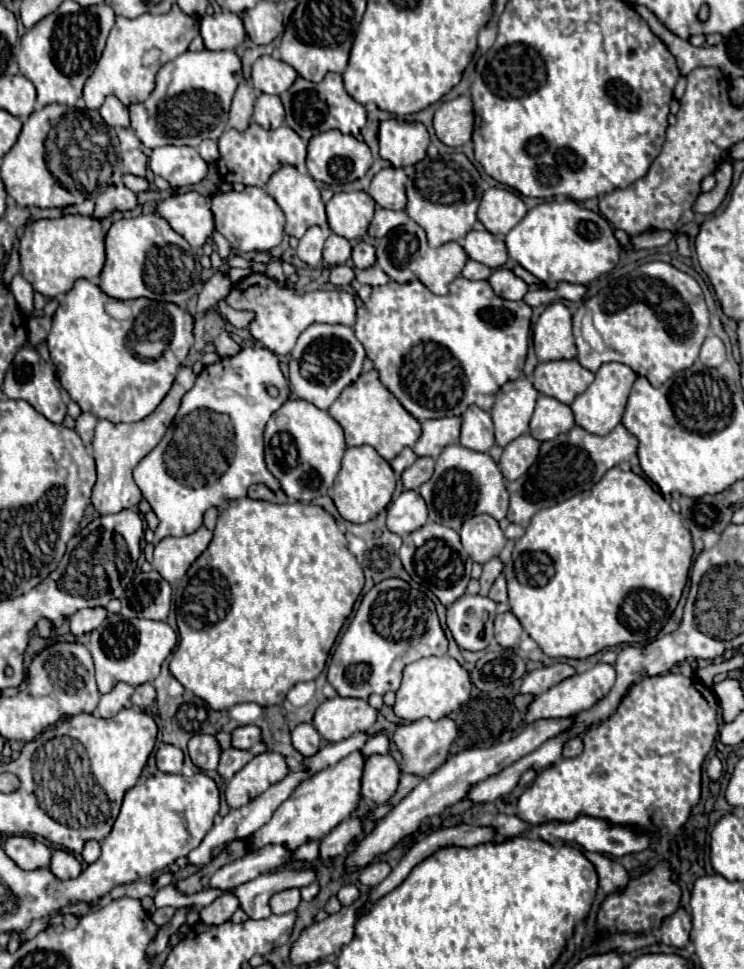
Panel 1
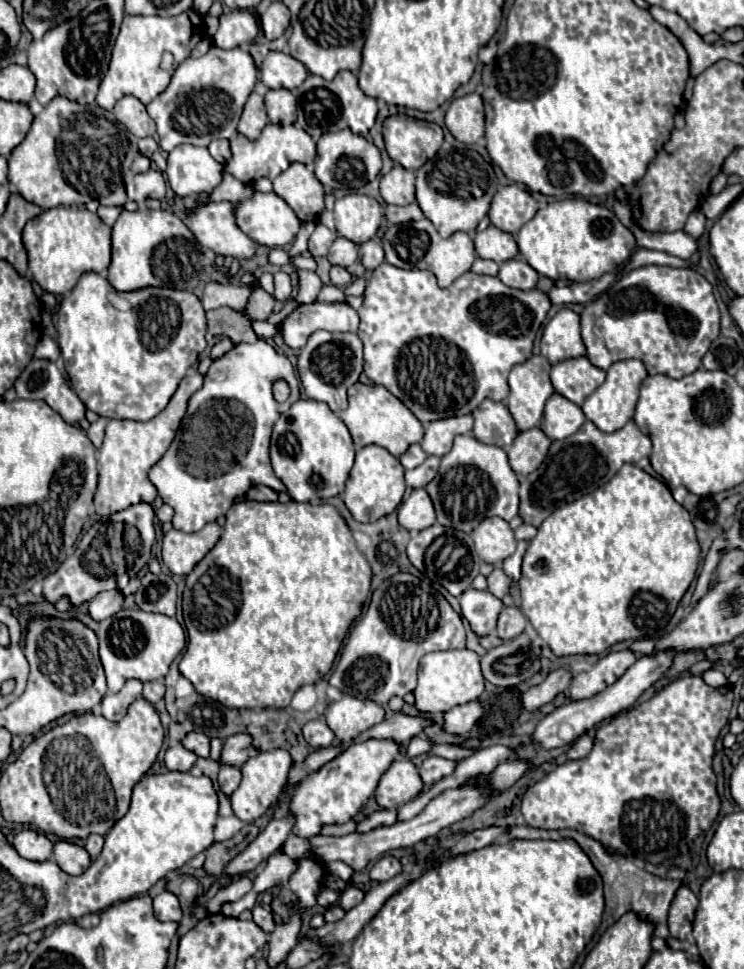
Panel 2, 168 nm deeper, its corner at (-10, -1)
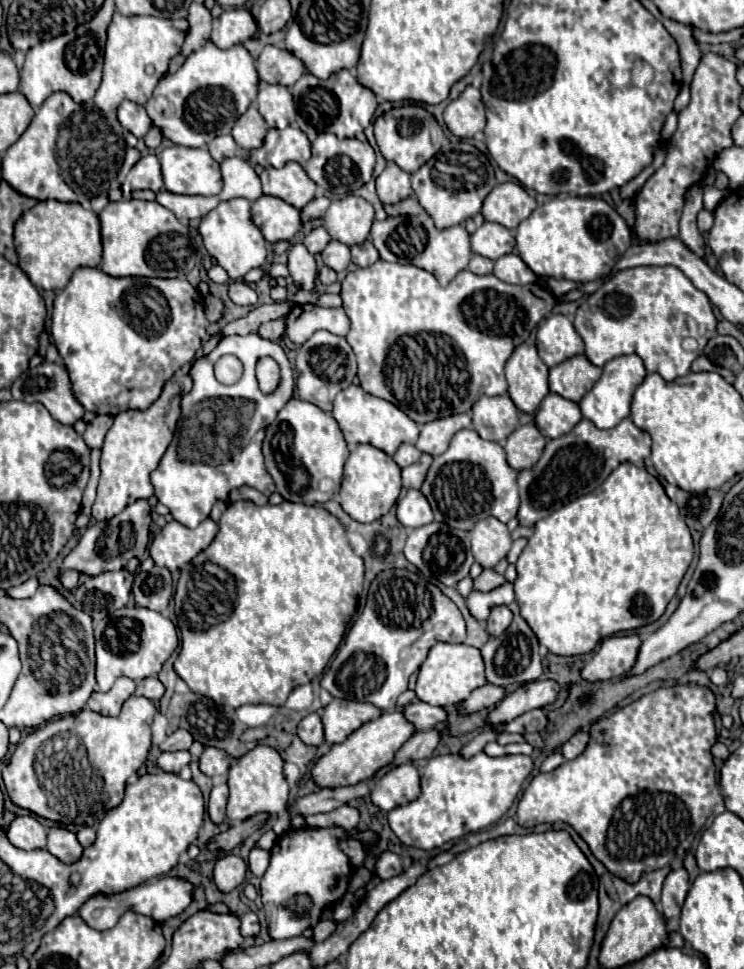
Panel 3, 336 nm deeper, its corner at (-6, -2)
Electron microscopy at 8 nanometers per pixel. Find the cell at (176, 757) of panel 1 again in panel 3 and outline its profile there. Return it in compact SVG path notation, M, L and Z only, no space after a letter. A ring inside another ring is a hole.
M179 750L179 752L163 752L157 758L157 766L163 772L173 772L177 774L183 766L187 766L191 762L191 754L187 750Z

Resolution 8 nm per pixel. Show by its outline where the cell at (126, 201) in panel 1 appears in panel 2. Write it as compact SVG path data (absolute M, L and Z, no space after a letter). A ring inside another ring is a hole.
M149 169L147 173L135 175L133 179L133 193L129 195L131 201L145 201L145 199L165 199L165 181L159 171Z

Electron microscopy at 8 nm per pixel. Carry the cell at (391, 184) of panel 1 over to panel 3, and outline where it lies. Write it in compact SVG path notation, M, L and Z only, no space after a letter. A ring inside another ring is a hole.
M387 162L385 170L377 176L377 194L383 204L395 204L413 194L411 178L395 162Z

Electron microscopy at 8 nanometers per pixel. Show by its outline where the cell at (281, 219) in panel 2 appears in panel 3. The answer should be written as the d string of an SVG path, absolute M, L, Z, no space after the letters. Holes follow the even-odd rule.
M261 196L251 208L253 222L271 244L291 240L301 230L301 212L275 196Z

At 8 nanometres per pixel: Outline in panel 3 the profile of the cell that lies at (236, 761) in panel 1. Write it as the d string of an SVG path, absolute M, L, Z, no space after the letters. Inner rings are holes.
M227 784L215 786L215 788L211 790L211 798L209 798L209 804L207 804L207 812L209 812L209 818L211 818L213 824L221 824L221 822L225 820L227 796L229 796Z

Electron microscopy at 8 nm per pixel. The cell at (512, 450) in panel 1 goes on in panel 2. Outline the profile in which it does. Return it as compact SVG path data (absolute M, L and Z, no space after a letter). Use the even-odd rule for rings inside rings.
M533 427L529 431L519 433L515 437L513 445L507 449L511 469L517 475L527 477L543 463L549 445L551 445L551 439L539 427Z

